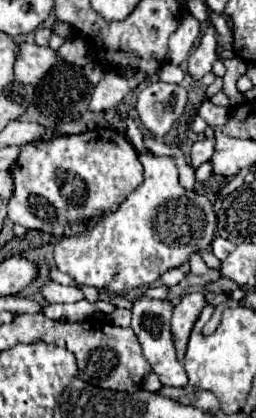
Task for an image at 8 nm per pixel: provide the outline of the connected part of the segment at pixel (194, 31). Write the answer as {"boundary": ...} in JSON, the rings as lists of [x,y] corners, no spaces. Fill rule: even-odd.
{"boundary":[[[186,16],[178,30],[170,36],[168,42],[168,58],[166,62],[172,62],[176,66],[184,64],[186,58],[190,56],[190,50],[194,48],[194,42],[198,40],[198,20],[192,16]]]}

